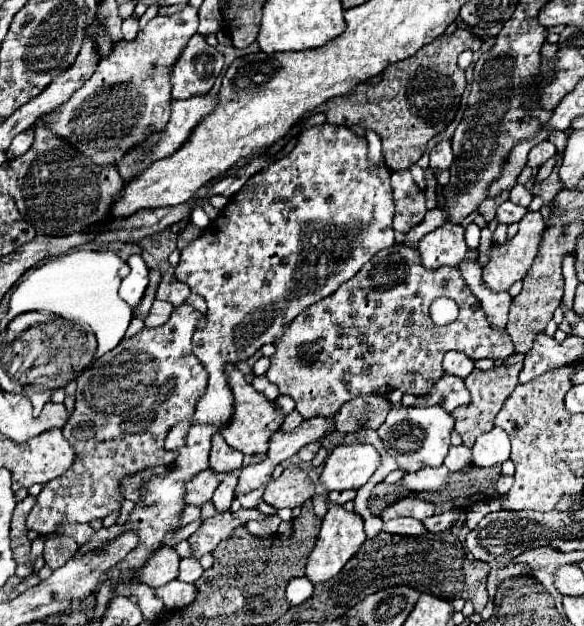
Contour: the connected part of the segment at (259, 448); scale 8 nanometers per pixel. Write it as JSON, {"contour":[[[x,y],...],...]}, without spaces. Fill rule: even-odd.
{"contour":[[[234,365],[226,367],[226,377],[228,377],[228,383],[232,387],[236,403],[234,403],[234,419],[222,431],[222,437],[226,439],[226,443],[230,447],[234,447],[236,451],[242,451],[244,455],[266,455],[268,453],[270,437],[276,431],[280,431],[286,415],[278,411],[276,401],[270,401],[268,397],[258,393],[250,383],[246,383],[244,375]]]}

